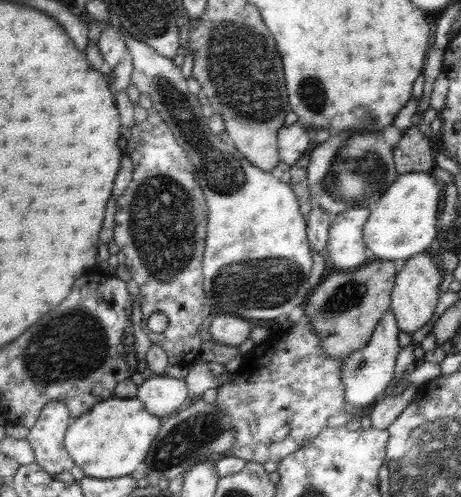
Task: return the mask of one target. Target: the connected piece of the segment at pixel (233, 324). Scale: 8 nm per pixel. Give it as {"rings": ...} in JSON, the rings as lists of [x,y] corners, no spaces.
{"rings":[[[230,313],[214,314],[209,328],[211,340],[230,347],[239,347],[250,334],[250,324]]]}

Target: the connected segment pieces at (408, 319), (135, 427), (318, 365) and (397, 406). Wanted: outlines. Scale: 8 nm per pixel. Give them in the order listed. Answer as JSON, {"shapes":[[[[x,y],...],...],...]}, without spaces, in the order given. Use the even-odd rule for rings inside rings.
{"shapes":[[[[426,253],[416,254],[406,261],[404,268],[396,274],[396,282],[390,296],[390,310],[394,313],[400,330],[414,333],[432,320],[440,298],[440,282],[440,270]]],[[[114,397],[74,420],[67,434],[67,447],[87,476],[122,478],[134,474],[140,464],[147,462],[163,426],[163,417],[152,414],[143,400]]],[[[303,314],[292,327],[278,332],[272,332],[268,340],[256,345],[244,357],[244,362],[238,372],[233,372],[230,381],[219,388],[216,406],[228,415],[237,431],[236,444],[231,449],[230,456],[240,458],[245,462],[280,462],[288,454],[304,447],[304,442],[316,438],[321,430],[326,428],[330,416],[344,413],[346,406],[345,384],[342,383],[342,362],[346,355],[332,357],[322,349],[322,339],[314,332],[310,318]]],[[[413,384],[406,388],[402,394],[393,396],[387,393],[377,400],[374,409],[369,414],[371,426],[376,430],[387,430],[388,426],[398,418],[398,415],[412,402],[417,388]]]]}

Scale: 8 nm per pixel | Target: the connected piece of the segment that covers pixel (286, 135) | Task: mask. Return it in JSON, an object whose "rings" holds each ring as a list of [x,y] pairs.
{"rings":[[[296,122],[293,126],[282,126],[277,137],[279,160],[289,166],[295,165],[296,160],[304,156],[308,150],[310,141],[306,128],[300,122]]]}

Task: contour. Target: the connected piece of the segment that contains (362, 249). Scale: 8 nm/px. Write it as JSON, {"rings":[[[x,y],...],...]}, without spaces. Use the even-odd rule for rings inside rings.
{"rings":[[[366,207],[349,208],[347,211],[341,211],[340,214],[333,216],[328,230],[328,253],[329,266],[335,270],[353,270],[361,267],[366,262],[373,260],[373,254],[365,246],[364,224],[370,216],[371,209]]]}

